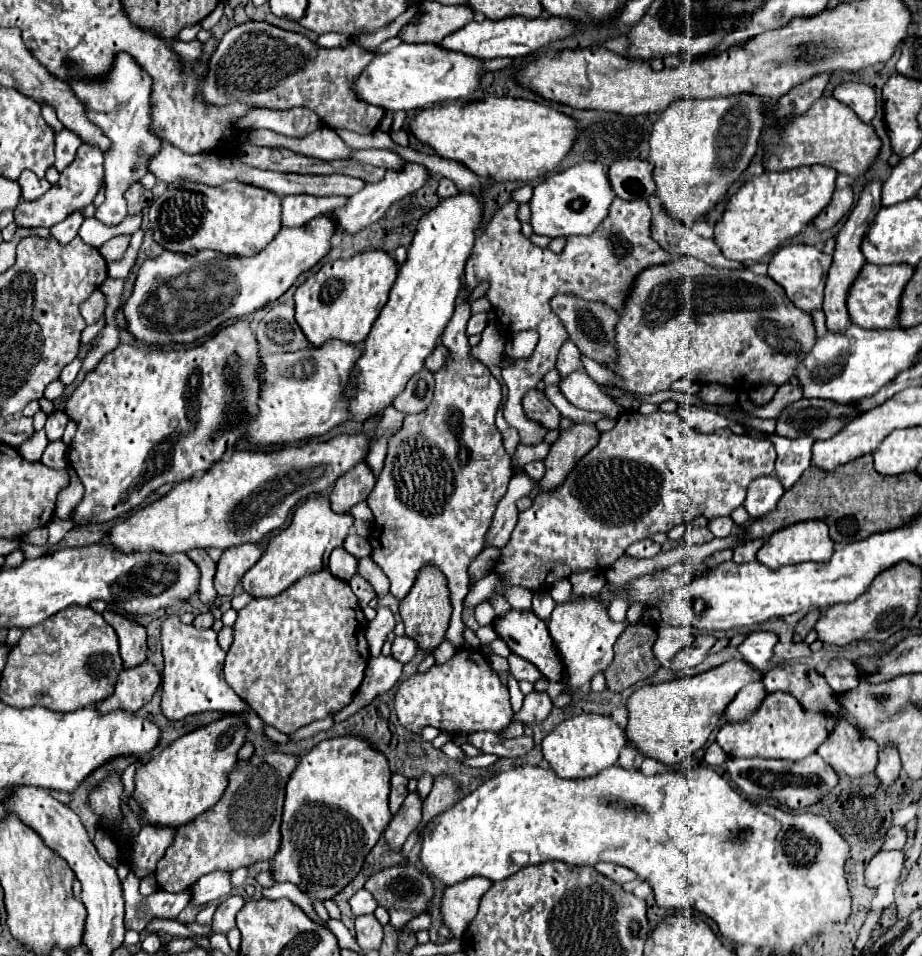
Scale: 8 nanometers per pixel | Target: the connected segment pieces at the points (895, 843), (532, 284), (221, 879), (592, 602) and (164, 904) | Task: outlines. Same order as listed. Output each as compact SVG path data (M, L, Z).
M890 828L886 834L886 840L882 844L882 850L902 850L906 844L906 830L904 828Z
M614 198L608 216L590 236L568 236L560 254L534 246L522 232L516 220L516 202L500 206L486 230L476 238L472 258L466 262L466 286L474 290L480 282L488 280L490 290L486 298L492 302L494 314L506 334L520 330L536 330L540 334L534 354L526 360L514 360L512 366L502 368L502 378L508 388L508 400L504 404L504 418L520 434L522 444L538 444L548 430L536 426L524 416L520 398L542 380L542 376L554 368L560 346L568 340L568 334L556 314L550 310L550 300L556 294L576 294L588 300L600 300L618 310L624 304L624 296L634 282L640 268L668 262L670 254L664 254L660 246L650 238L652 212L644 198L620 200Z
M208 874L208 876L202 876L200 880L196 880L190 888L190 892L192 892L190 904L204 906L204 904L210 904L212 900L216 902L216 900L228 896L232 892L228 876L230 874Z
M590 596L590 598L574 598L564 604L558 604L552 610L552 618L548 622L548 630L558 646L558 652L564 662L564 688L574 690L582 684L590 682L596 672L604 672L612 662L612 646L616 638L622 634L622 630L628 625L635 624L643 616L643 604L633 603L629 606L626 620L623 622L612 622L608 616L606 606Z
M130 872L128 878L122 882L124 900L126 900L126 916L124 924L126 930L142 932L146 930L148 922L160 918L160 920L176 920L182 908L188 906L188 890L186 892L166 892L158 890L150 896L140 896L138 892L138 878Z

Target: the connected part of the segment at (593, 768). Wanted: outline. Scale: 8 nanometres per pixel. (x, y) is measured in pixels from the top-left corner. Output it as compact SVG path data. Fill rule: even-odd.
M580 714L558 724L544 738L542 754L544 754L544 760L560 778L574 780L574 778L590 778L600 770L614 766L624 746L626 746L624 730L610 716Z

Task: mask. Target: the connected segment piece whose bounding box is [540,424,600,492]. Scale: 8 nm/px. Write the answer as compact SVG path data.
M572 424L566 430L560 430L560 436L550 446L548 456L544 458L546 476L542 478L542 492L556 488L568 472L572 464L576 464L588 450L592 450L600 440L600 432L594 424Z

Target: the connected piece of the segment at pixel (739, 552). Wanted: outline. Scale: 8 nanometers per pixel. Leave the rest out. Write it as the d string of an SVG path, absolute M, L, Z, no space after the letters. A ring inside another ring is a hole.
M748 540L748 542L740 542L736 548L734 548L734 556L732 556L732 562L750 562L756 558L756 552L760 550L760 546L764 544L764 540Z

